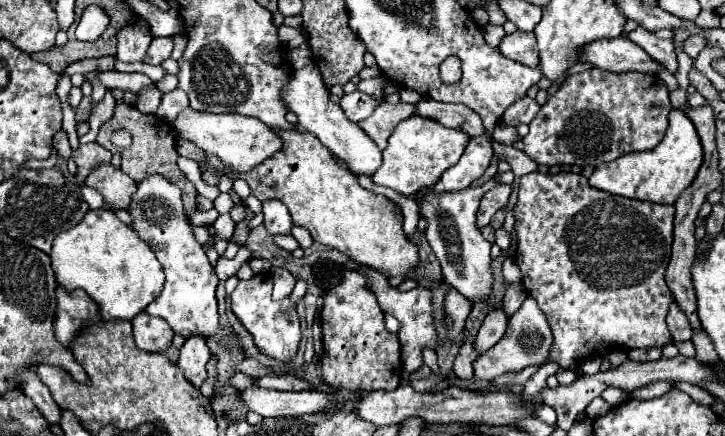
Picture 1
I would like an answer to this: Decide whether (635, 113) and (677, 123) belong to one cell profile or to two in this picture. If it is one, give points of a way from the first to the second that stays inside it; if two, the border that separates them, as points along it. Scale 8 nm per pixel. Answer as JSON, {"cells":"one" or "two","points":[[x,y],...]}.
{"cells":"two","points":[[595,169],[612,160],[616,160],[616,158],[624,154],[655,148],[662,141],[666,133],[668,116],[673,110]]}

